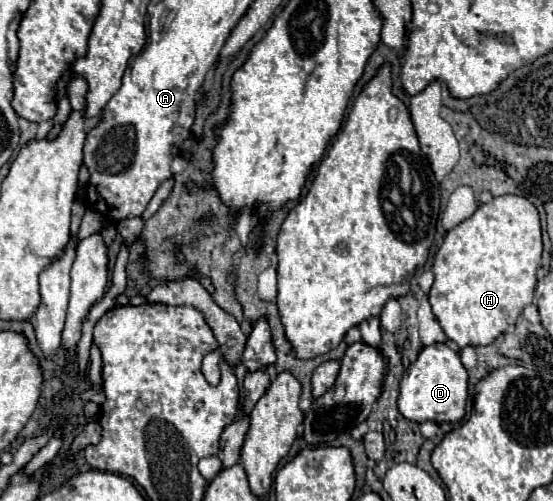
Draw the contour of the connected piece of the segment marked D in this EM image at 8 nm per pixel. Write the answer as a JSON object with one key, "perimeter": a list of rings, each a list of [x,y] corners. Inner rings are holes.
{"perimeter":[[[433,344],[419,352],[417,362],[399,382],[399,412],[411,422],[459,422],[465,416],[467,400],[467,370],[463,368],[459,354],[447,344]]]}

